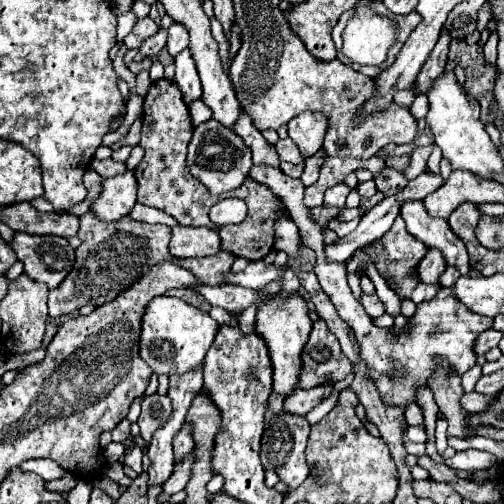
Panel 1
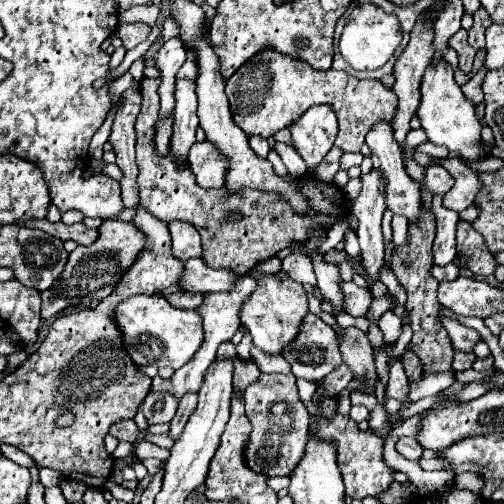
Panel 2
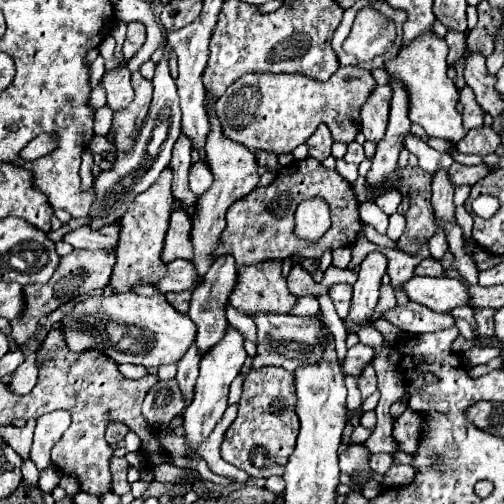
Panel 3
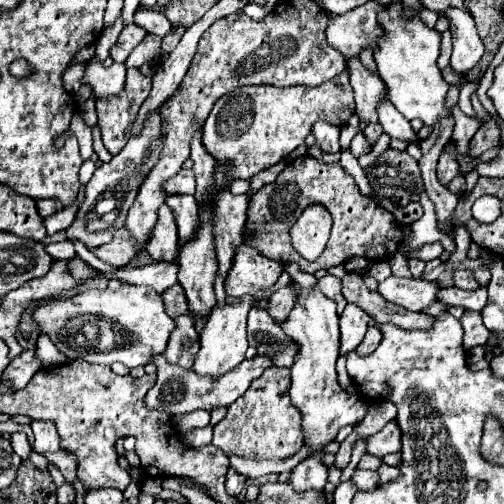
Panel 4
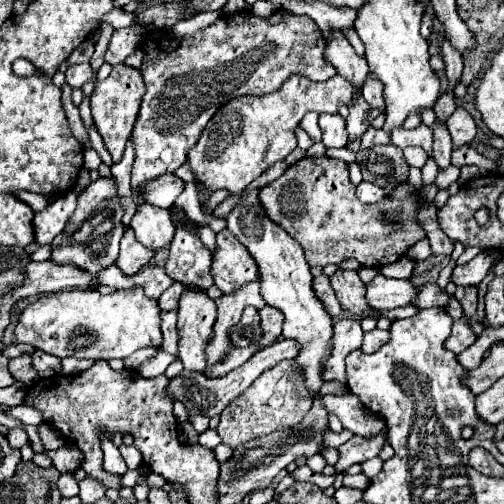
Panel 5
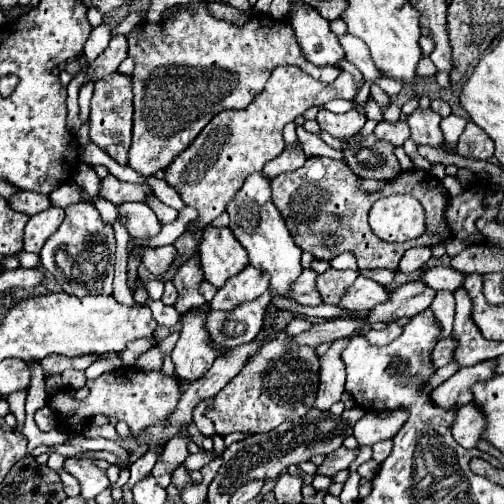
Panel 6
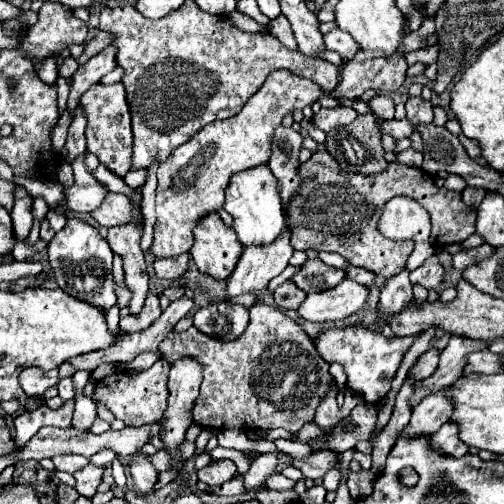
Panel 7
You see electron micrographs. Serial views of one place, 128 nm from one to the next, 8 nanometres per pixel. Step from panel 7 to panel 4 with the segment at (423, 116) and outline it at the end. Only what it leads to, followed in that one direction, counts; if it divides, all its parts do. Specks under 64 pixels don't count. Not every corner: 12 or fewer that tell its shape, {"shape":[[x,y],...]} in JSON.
{"shape":[[442,152],[438,160],[438,180],[448,186],[458,174],[458,162]]}

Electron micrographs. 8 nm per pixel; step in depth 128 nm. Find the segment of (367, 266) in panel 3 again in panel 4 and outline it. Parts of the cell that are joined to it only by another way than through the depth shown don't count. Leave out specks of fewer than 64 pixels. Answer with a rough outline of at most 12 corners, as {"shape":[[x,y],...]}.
{"shape":[[348,304],[340,316],[340,354],[352,352],[370,316]]}

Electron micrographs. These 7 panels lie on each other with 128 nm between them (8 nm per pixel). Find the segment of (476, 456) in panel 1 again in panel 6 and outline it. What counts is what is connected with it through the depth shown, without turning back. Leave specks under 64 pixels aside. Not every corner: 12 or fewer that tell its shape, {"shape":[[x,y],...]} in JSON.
{"shape":[[368,460],[358,466],[360,478],[372,480],[378,472],[378,462]]}

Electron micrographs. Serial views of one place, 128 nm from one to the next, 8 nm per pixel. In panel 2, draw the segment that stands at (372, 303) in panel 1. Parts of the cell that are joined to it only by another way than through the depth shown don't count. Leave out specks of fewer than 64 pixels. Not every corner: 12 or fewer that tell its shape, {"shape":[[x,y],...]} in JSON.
{"shape":[[344,282],[344,310],[366,318],[374,300],[368,288]]}

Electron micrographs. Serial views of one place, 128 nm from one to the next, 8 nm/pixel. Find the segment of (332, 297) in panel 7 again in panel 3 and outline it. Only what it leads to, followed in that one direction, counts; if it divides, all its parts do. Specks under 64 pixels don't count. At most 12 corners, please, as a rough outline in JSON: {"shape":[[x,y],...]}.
{"shape":[[414,276],[404,284],[412,302],[436,312],[470,306],[458,278]]}

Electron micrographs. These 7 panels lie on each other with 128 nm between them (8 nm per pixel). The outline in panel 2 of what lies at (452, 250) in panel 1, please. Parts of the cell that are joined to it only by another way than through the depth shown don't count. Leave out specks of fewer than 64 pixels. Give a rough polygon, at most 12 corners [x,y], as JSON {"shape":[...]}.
{"shape":[[386,122],[366,144],[384,176],[386,206],[416,222],[420,186],[408,176],[402,148]]}

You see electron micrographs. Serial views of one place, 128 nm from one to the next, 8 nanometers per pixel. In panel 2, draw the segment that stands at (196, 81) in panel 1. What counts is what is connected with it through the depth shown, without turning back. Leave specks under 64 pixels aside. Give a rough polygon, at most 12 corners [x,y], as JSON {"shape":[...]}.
{"shape":[[176,80],[172,154],[196,142],[196,84]]}

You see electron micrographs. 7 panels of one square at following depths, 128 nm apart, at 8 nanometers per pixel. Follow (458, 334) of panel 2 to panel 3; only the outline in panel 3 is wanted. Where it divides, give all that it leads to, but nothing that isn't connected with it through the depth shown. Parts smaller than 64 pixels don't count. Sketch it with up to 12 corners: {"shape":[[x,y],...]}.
{"shape":[[422,304],[396,306],[384,318],[414,334],[456,326],[450,314]]}

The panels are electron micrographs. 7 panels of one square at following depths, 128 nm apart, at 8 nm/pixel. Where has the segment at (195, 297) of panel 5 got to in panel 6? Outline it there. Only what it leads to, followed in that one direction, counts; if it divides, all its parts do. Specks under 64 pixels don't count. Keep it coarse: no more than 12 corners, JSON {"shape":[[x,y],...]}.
{"shape":[[210,304],[180,316],[172,352],[178,378],[194,382],[214,364],[204,316]]}

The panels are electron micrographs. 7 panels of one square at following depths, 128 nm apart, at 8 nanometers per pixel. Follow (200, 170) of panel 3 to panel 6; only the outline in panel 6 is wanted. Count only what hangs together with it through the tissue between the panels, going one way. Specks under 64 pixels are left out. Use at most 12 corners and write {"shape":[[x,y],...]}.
{"shape":[[106,176],[100,194],[114,204],[146,202],[148,184]]}

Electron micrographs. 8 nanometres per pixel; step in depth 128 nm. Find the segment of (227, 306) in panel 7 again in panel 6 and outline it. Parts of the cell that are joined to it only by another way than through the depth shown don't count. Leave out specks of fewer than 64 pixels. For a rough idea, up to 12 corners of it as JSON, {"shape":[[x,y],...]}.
{"shape":[[272,290],[206,322],[224,348],[250,342],[260,330]]}

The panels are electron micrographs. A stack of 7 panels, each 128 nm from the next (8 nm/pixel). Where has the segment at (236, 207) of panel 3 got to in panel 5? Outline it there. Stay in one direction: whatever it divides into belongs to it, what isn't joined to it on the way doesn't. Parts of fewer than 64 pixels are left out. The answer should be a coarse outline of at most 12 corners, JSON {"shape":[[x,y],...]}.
{"shape":[[298,160],[258,196],[324,268],[380,268],[426,236],[418,194],[362,204],[344,160]]}

